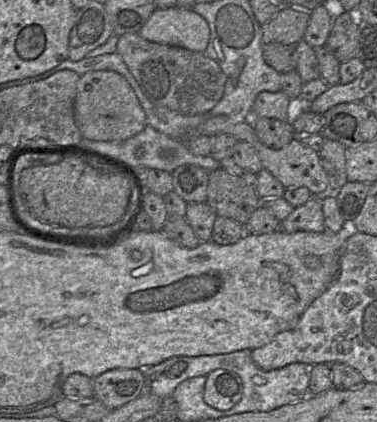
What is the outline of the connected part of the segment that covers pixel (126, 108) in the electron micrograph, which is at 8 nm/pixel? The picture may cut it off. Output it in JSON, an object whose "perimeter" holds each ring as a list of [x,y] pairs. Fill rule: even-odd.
{"perimeter":[[[113,70],[90,71],[80,75],[74,100],[74,114],[83,138],[93,141],[122,141],[141,132],[146,123],[146,114],[134,90],[124,76]]]}

